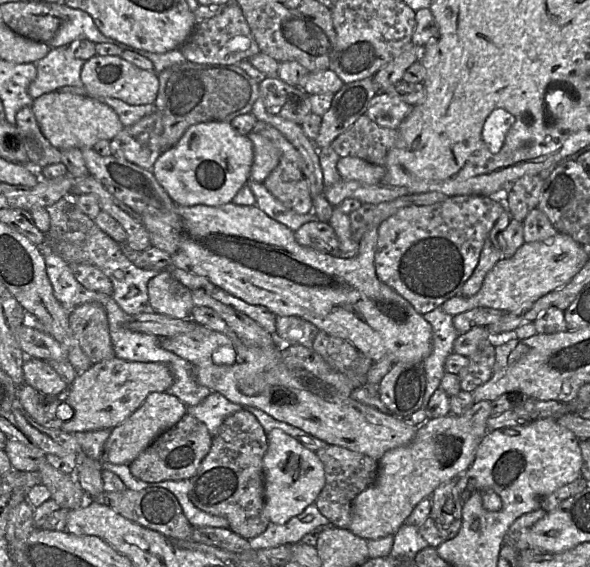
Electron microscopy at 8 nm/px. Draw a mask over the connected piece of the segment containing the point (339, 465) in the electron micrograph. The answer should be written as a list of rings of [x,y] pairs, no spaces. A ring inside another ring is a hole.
[[[328,445],[315,453],[322,461],[325,470],[325,485],[315,505],[331,525],[349,529],[352,502],[374,483],[378,472],[378,460],[336,445]]]

